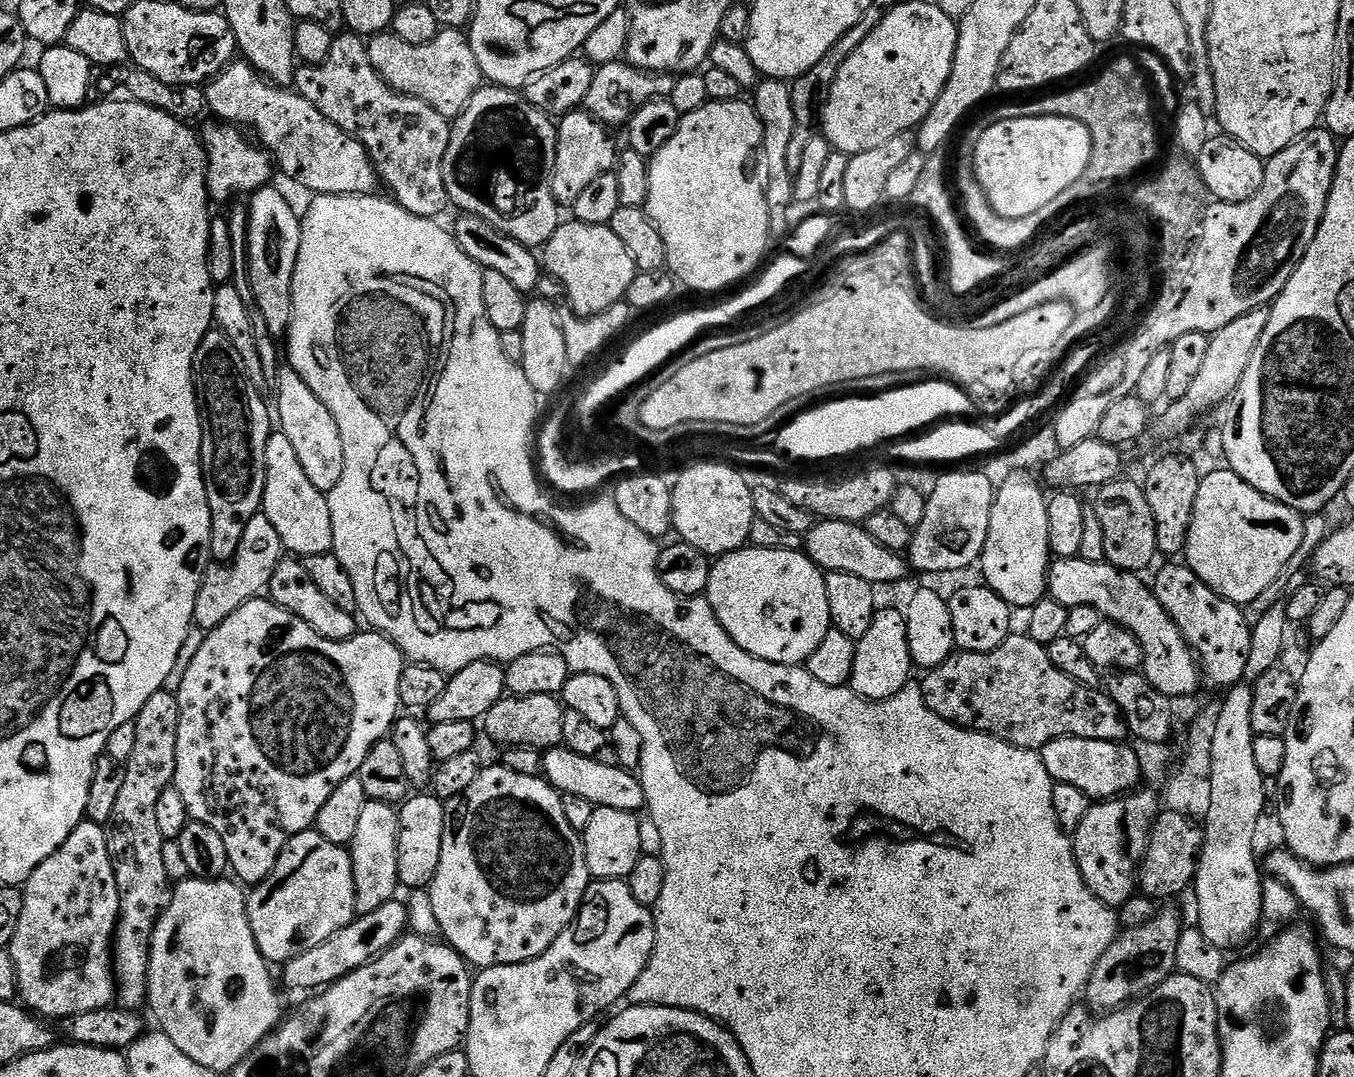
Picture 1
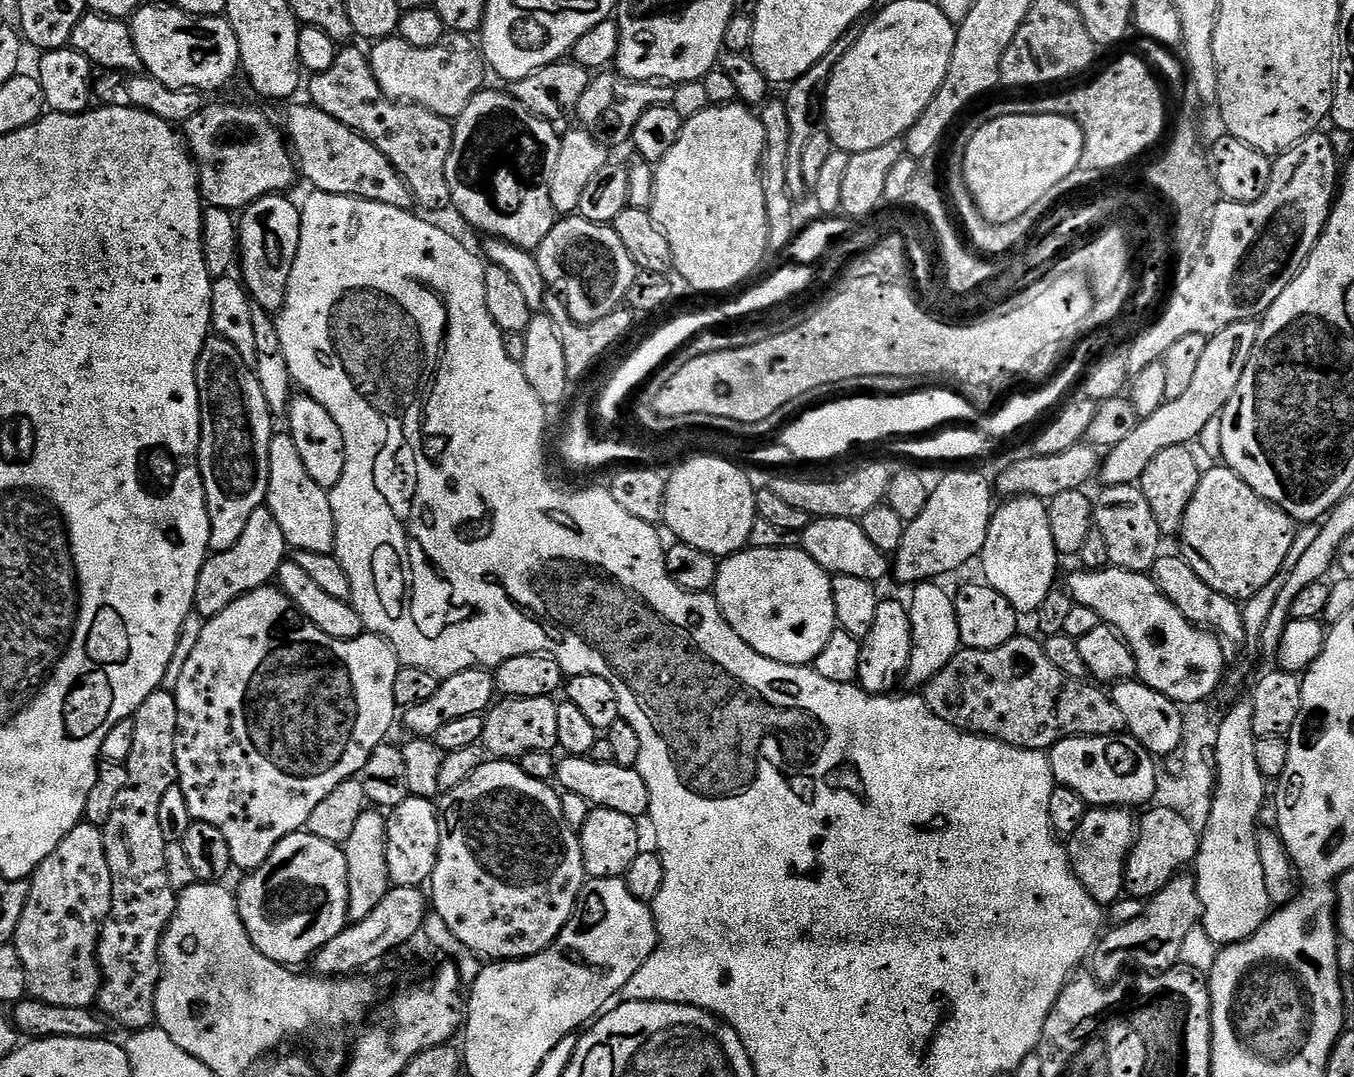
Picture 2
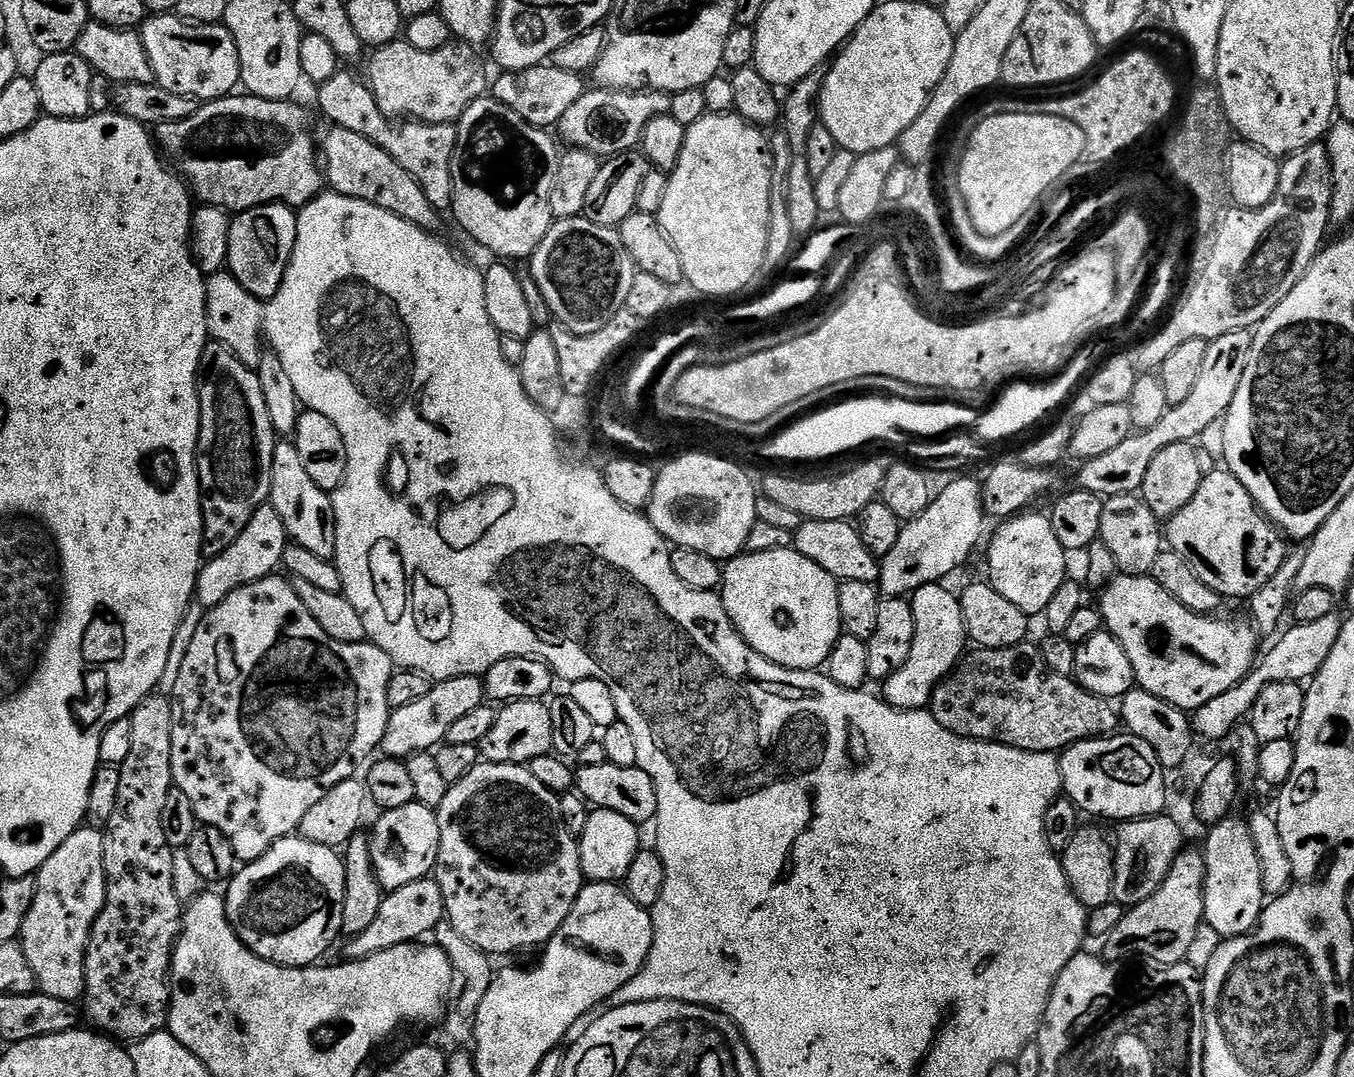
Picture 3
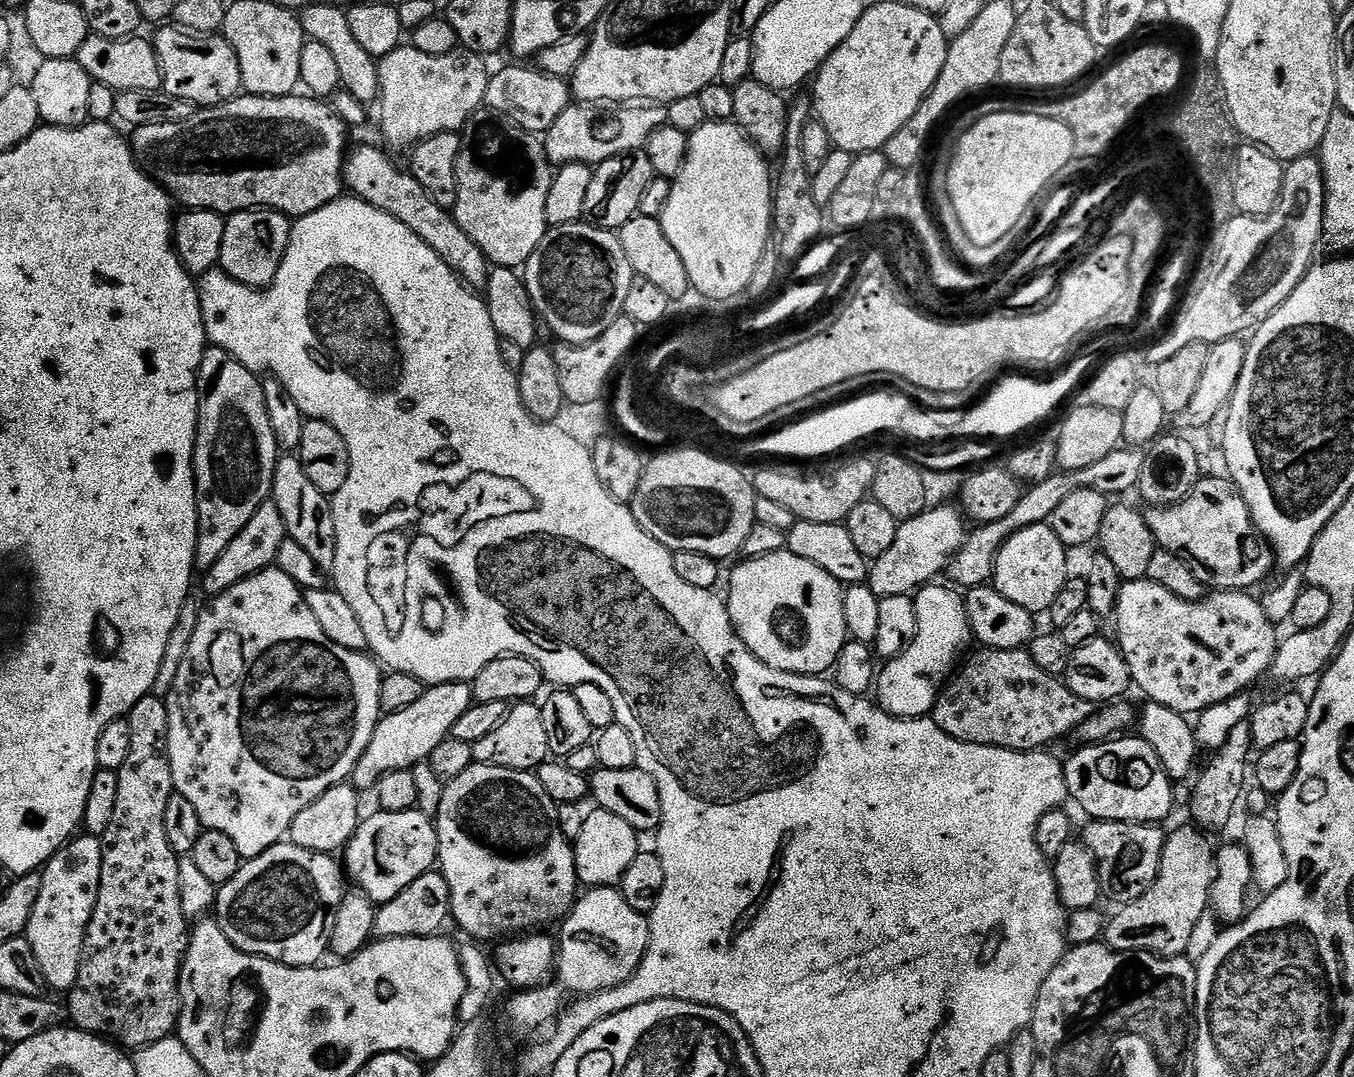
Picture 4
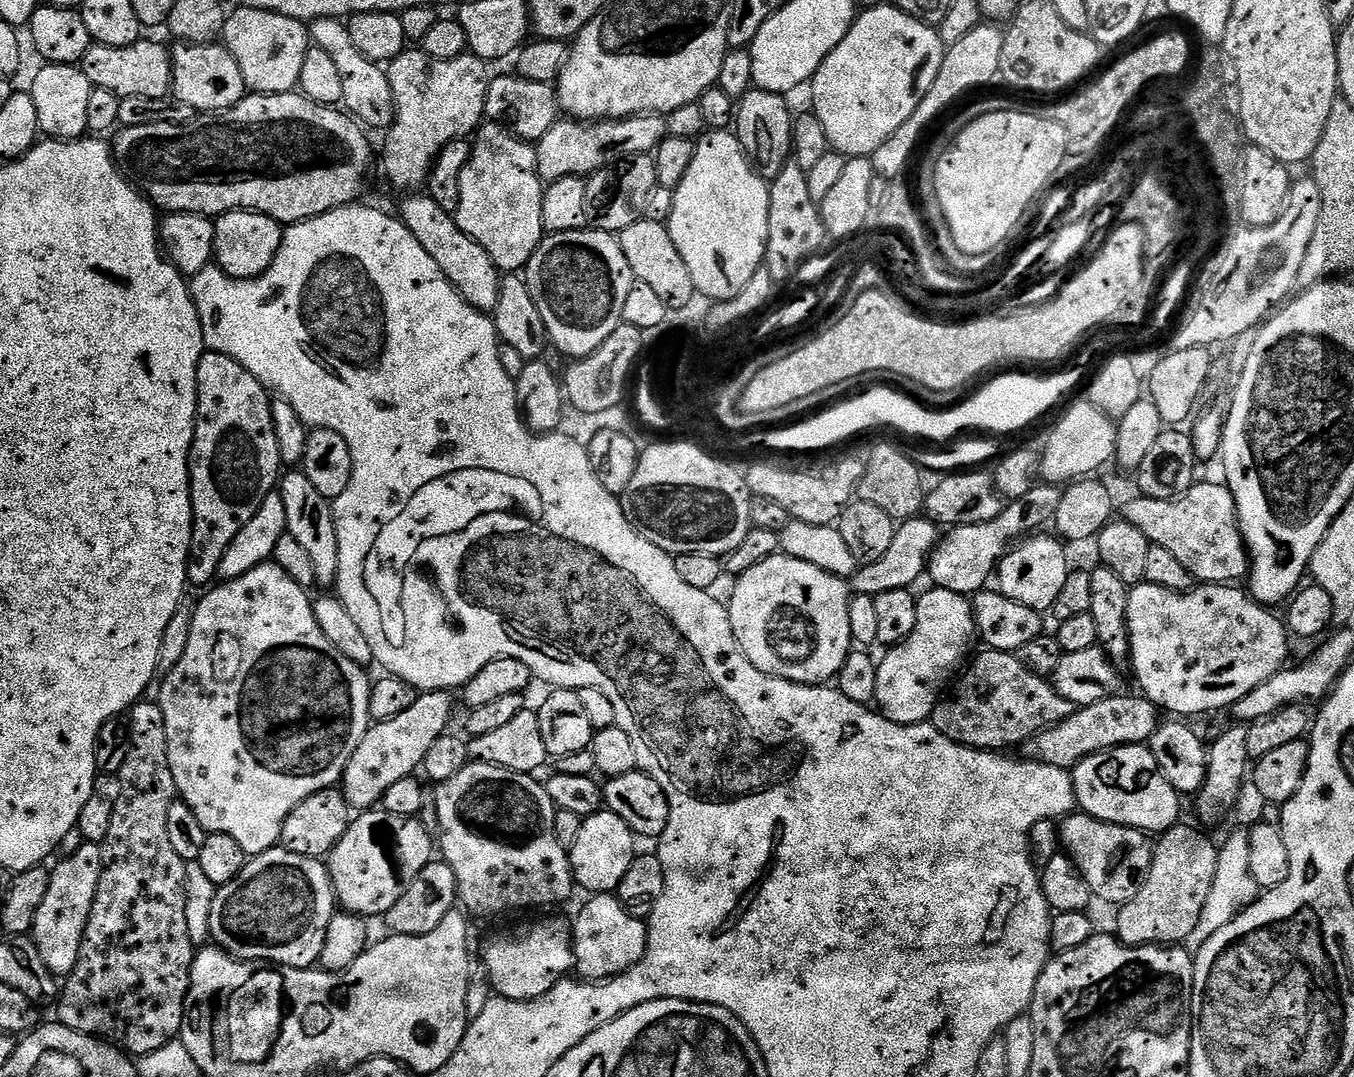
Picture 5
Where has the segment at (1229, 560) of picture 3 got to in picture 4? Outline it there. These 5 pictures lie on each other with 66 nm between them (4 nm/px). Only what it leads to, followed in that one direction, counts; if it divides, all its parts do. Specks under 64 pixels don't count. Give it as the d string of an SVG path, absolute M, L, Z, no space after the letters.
M1212 476L1209 478L1202 478L1194 486L1194 490L1190 490L1190 494L1182 502L1177 504L1170 504L1167 508L1157 508L1155 506L1149 507L1144 512L1146 518L1146 526L1150 526L1150 530L1154 534L1157 545L1161 548L1165 548L1170 554L1174 554L1178 558L1182 558L1182 562L1186 562L1186 566L1190 566L1190 570L1194 570L1194 578L1198 578L1209 589L1212 590L1252 590L1255 589L1255 584L1260 584L1268 575L1271 574L1272 568L1274 569L1274 557L1272 554L1272 548L1268 544L1268 541L1261 536L1260 531L1256 528L1256 523L1252 521L1252 515L1250 510L1246 506L1246 502L1242 498L1242 494L1237 490L1236 485L1232 483L1231 479L1223 478L1219 480L1218 477Z

